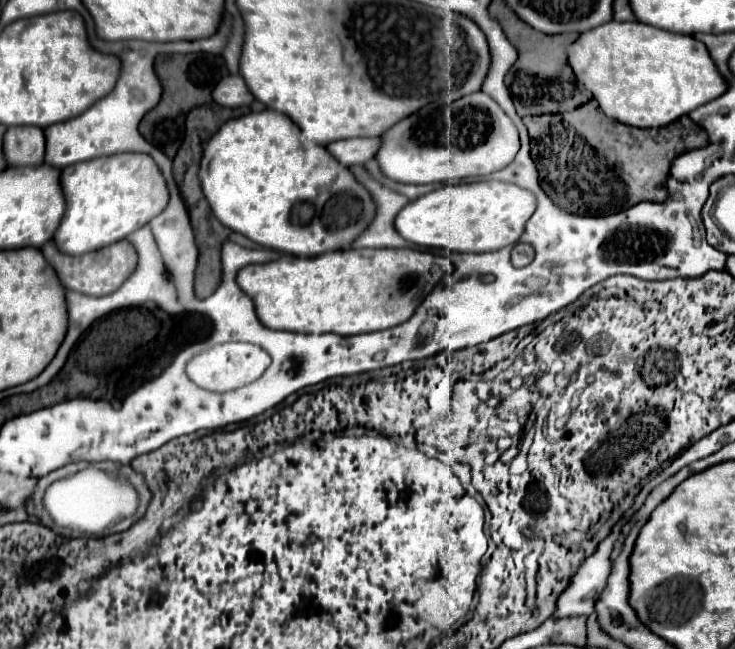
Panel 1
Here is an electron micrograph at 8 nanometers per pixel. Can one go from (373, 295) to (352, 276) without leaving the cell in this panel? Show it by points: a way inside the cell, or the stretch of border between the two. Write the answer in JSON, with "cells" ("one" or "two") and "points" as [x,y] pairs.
{"cells":"one","points":[[362,287]]}

